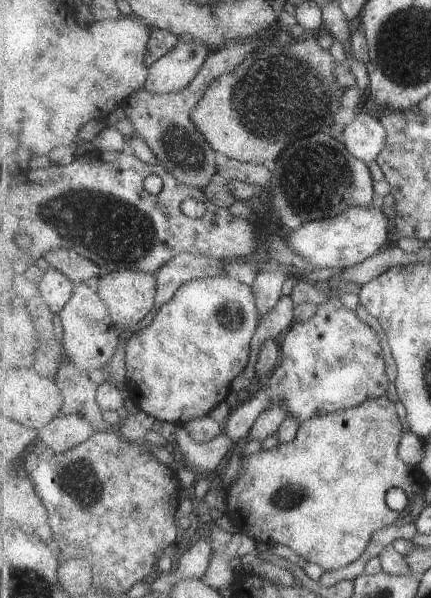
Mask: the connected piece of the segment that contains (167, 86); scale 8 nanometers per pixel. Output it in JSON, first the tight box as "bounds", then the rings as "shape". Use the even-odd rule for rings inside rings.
{"bounds":[144,40,211,94],"shape":[[[181,40],[174,51],[150,66],[144,89],[153,94],[173,94],[187,88],[210,55],[211,49],[204,42]]]}

